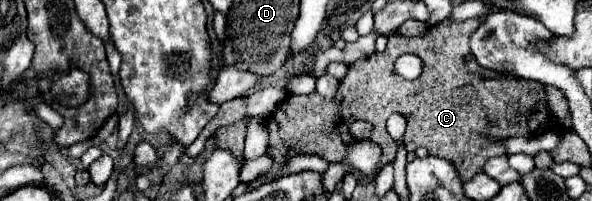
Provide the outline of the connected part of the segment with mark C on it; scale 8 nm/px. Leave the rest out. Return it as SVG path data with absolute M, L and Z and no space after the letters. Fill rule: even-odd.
M482 18L466 22L444 20L414 38L390 34L384 52L376 52L348 68L332 100L322 100L316 92L308 96L288 96L268 120L270 142L266 152L274 158L270 174L280 172L288 158L296 154L318 154L328 162L340 162L348 146L356 142L348 132L354 120L368 120L374 126L370 140L382 146L382 166L392 162L396 158L396 142L386 130L386 120L392 112L400 112L408 120L404 134L406 150L424 146L432 156L448 158L456 166L462 182L480 172L486 160L506 154L502 146L494 144L496 138L536 136L544 130L558 130L556 118L548 112L544 102L540 84L532 80L486 80L464 68L464 56L470 52L468 36L480 26L480 20ZM400 54L416 54L422 58L424 72L420 78L404 80L396 76L394 60Z

